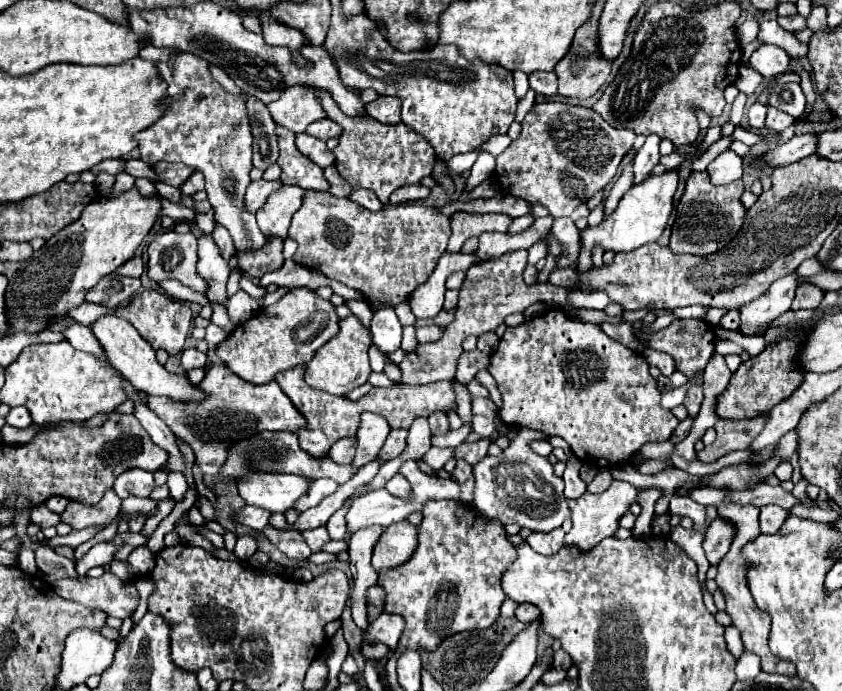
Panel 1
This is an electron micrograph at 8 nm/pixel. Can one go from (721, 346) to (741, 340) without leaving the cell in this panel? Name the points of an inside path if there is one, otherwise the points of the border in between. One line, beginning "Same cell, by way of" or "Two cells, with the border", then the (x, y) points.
Two cells, with the border (716, 339), (730, 340), (738, 344), (739, 346), (743, 347), (745, 351)

